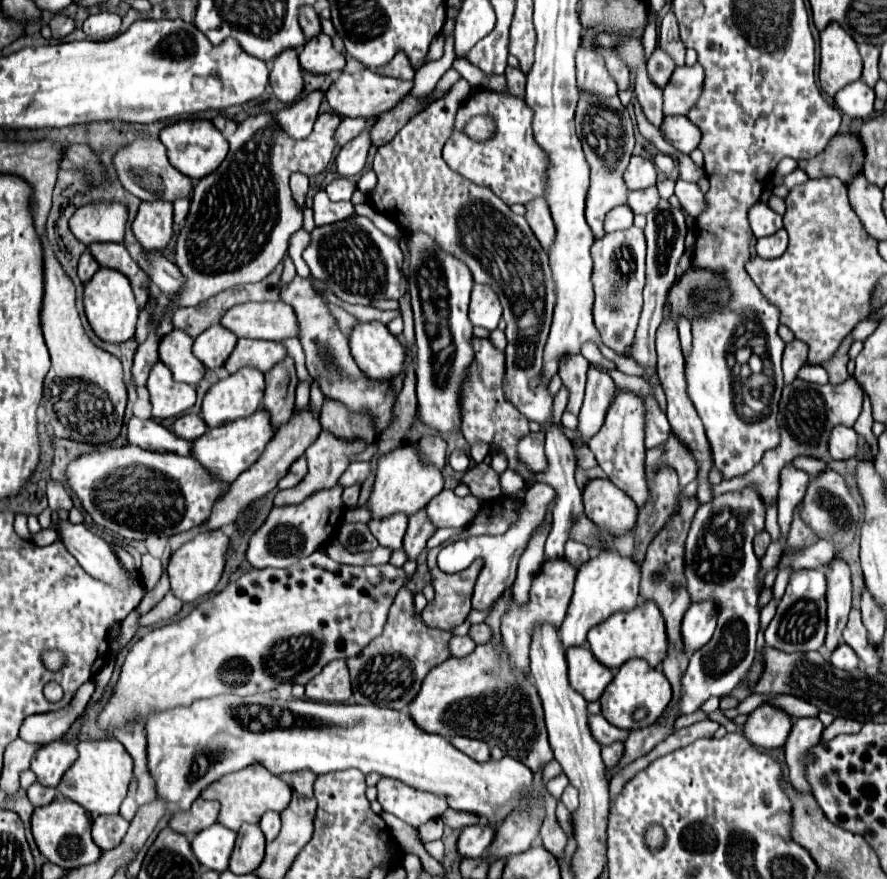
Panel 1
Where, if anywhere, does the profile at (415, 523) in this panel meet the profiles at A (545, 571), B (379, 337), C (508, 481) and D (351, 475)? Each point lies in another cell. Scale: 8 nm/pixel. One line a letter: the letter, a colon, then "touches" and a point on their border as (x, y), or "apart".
A: apart
B: apart
C: apart
D: apart

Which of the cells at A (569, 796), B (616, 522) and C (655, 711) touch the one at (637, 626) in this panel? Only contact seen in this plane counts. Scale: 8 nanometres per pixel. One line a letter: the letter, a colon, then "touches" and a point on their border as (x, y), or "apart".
A: apart
B: apart
C: touches (642, 659)

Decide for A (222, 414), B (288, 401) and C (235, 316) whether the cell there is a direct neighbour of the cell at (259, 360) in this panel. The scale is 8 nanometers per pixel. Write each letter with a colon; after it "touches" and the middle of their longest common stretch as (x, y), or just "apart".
A: touches (247, 366)
B: touches (275, 365)
C: touches (261, 339)

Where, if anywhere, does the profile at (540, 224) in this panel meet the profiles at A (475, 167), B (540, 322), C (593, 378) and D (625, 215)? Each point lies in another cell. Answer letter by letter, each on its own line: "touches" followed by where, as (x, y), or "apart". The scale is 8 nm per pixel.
A: touches (533, 199)
B: touches (534, 233)
C: apart
D: apart

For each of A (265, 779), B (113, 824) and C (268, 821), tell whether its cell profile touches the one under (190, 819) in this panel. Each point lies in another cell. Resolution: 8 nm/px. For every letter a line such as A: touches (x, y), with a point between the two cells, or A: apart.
A: touches (213, 800)
B: apart
C: apart

